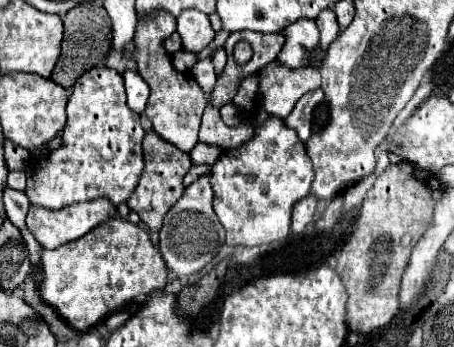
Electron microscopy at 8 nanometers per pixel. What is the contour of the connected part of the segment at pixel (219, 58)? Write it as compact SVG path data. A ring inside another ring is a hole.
M214 47L214 49L210 51L210 55L212 55L212 61L214 61L216 73L222 73L222 69L224 69L224 65L226 65L226 51L224 51L224 47Z

